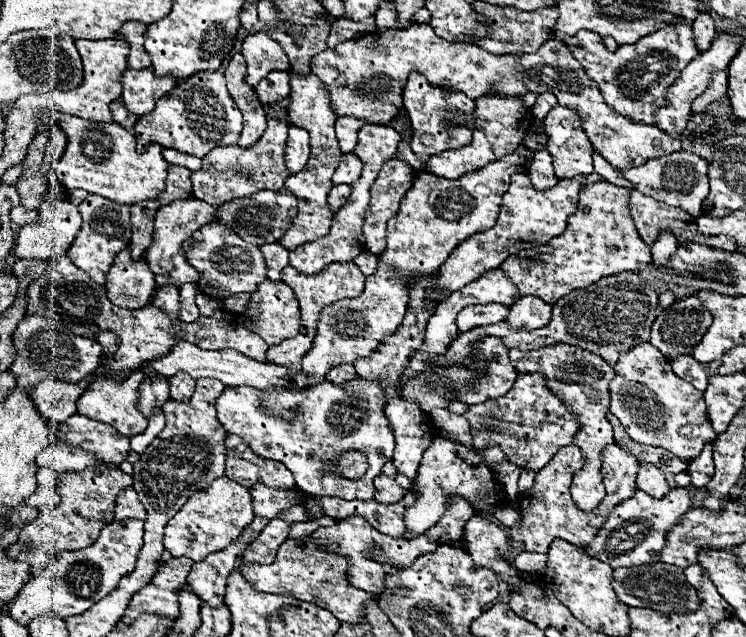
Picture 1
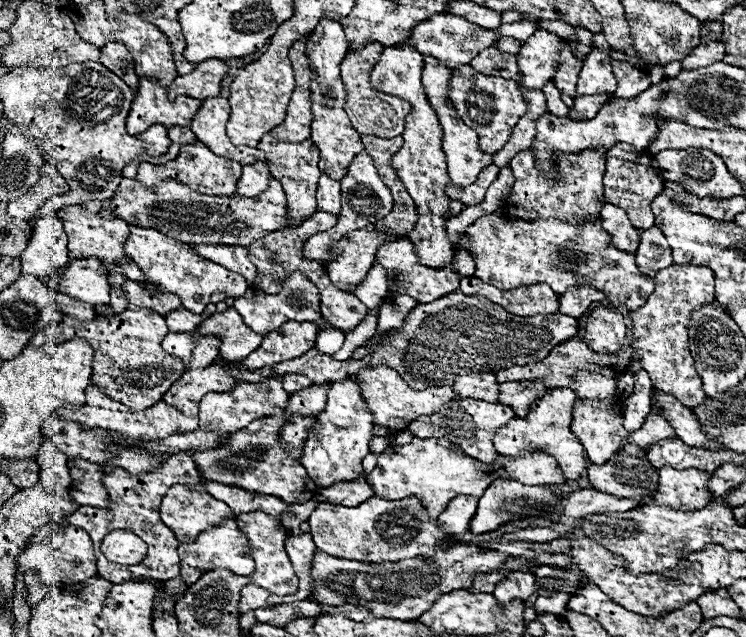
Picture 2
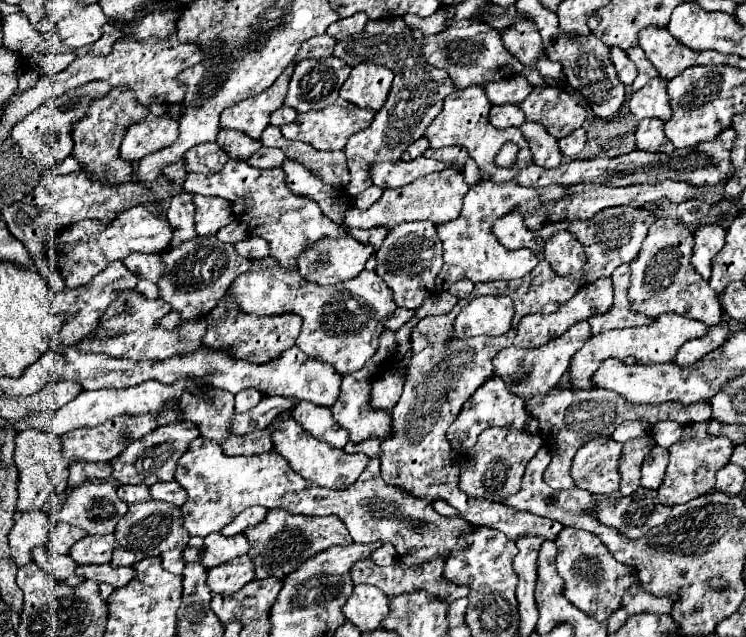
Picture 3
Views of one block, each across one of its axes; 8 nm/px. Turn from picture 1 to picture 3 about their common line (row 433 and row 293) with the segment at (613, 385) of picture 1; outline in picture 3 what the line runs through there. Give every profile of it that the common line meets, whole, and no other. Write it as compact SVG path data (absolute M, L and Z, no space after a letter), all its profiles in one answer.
M660 218L650 226L638 258L630 262L632 276L628 300L634 312L644 314L648 318L656 318L666 312L676 312L694 320L702 320L708 326L714 326L722 320L722 306L718 304L716 292L706 280L702 280L702 276L698 276L698 272L690 264L692 244L692 232L672 218Z

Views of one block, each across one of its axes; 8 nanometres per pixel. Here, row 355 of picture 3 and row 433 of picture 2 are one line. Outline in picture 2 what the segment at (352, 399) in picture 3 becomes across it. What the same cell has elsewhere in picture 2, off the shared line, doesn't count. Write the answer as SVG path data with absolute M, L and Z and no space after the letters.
M386 366L362 370L360 374L356 374L356 376L352 376L352 378L362 384L362 394L366 394L366 406L368 406L370 412L374 412L374 434L376 434L376 436L392 436L392 434L398 434L398 432L406 430L408 424L410 424L412 420L416 420L418 416L434 414L434 412L438 412L446 402L458 398L458 396L454 396L454 390L452 390L450 386L414 390L414 388L410 388L410 386L398 376L398 372L394 372L392 368L386 368Z

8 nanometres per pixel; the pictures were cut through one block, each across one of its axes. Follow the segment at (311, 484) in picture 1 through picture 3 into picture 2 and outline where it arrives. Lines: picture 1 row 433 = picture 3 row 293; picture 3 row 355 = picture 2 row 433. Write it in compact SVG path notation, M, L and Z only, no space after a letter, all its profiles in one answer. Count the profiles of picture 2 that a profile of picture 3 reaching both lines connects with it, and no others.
M342 380L330 384L328 404L316 416L314 426L308 430L308 438L304 440L300 462L308 470L310 478L316 486L328 488L338 482L354 482L364 478L362 458L370 454L370 440L374 428L374 416L368 412L362 390L354 380Z

